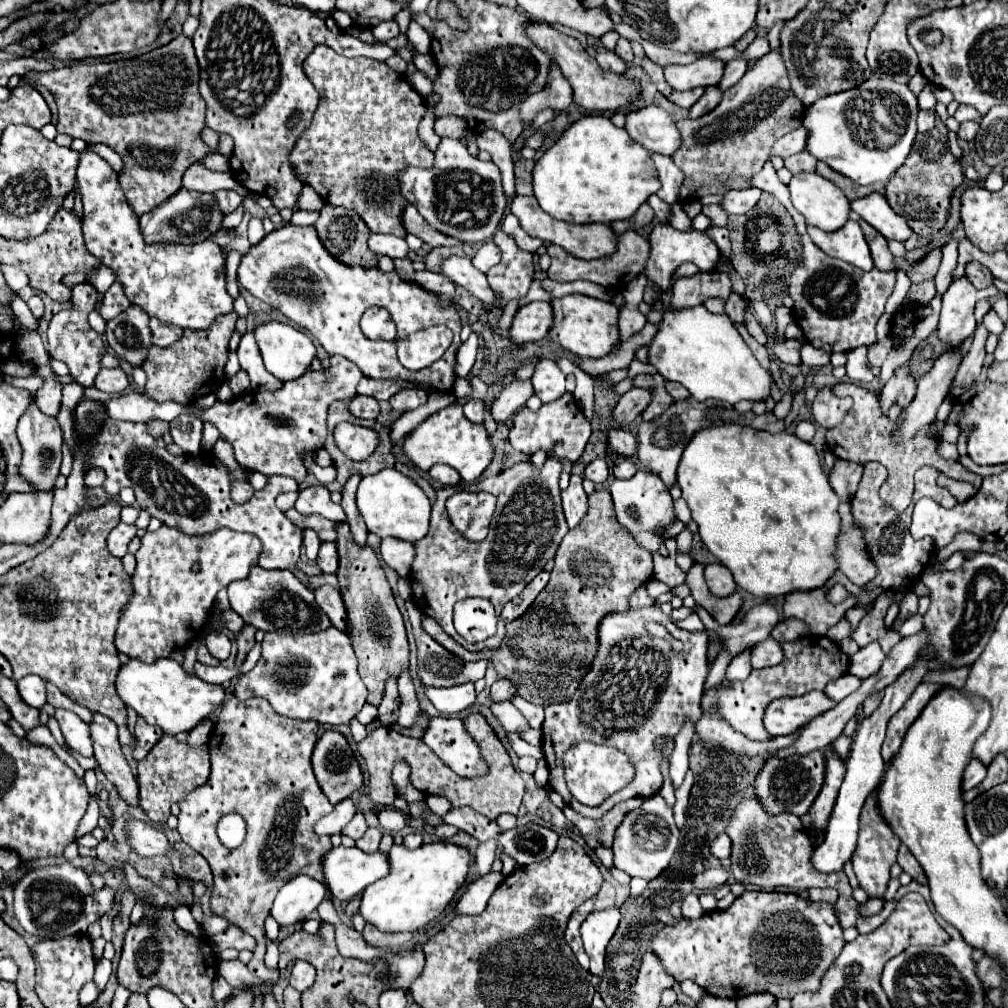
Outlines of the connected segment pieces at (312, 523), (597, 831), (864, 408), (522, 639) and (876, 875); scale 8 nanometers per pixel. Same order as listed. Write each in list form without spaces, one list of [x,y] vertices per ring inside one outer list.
[[[288,509],[286,517],[292,523],[296,523],[300,529],[312,529],[312,531],[316,531],[322,541],[336,541],[336,531],[334,531],[332,521],[328,521],[328,519],[320,517],[320,515],[302,515],[296,509]]]
[[[628,799],[628,801],[622,801],[622,803],[618,803],[614,809],[610,809],[602,819],[598,819],[598,821],[594,821],[594,819],[586,819],[586,817],[582,817],[580,813],[576,813],[572,807],[564,807],[562,811],[564,811],[564,815],[566,815],[566,819],[568,821],[572,821],[578,829],[580,829],[580,833],[582,833],[582,837],[584,837],[584,841],[586,841],[586,845],[590,847],[590,849],[594,849],[596,845],[612,845],[612,837],[614,837],[614,829],[620,825],[620,821],[624,819],[624,815],[628,813],[628,811],[632,811],[632,809],[638,809],[642,805],[642,799]]]
[[[836,383],[832,385],[832,393],[838,397],[852,397],[852,409],[848,411],[848,415],[844,417],[844,421],[836,427],[830,429],[826,433],[826,445],[828,449],[846,461],[854,461],[854,463],[866,463],[866,461],[878,461],[888,469],[888,479],[886,479],[886,489],[880,489],[880,499],[884,499],[884,503],[888,503],[894,511],[904,511],[910,503],[912,503],[912,493],[914,493],[914,473],[924,467],[924,465],[932,465],[936,467],[940,473],[946,473],[952,479],[958,481],[968,481],[976,487],[980,487],[982,477],[976,473],[970,473],[960,461],[944,461],[936,455],[936,441],[928,439],[928,427],[920,429],[916,433],[916,437],[908,443],[892,443],[892,429],[894,423],[888,421],[888,417],[880,411],[878,405],[878,397],[876,393],[856,385],[856,383]]]
[[[594,491],[584,523],[570,529],[556,551],[552,577],[538,595],[540,611],[532,607],[520,619],[512,621],[512,625],[508,623],[508,639],[500,649],[470,653],[450,635],[444,635],[440,625],[438,635],[432,635],[432,639],[466,661],[492,661],[494,669],[512,681],[518,693],[534,705],[566,703],[580,687],[592,659],[596,659],[600,619],[612,611],[626,611],[628,597],[652,577],[652,569],[652,555],[634,543],[628,531],[618,525],[610,493]]]
[[[870,795],[862,807],[862,817],[860,817],[860,835],[858,835],[858,845],[856,851],[852,853],[852,865],[854,865],[854,873],[860,881],[860,887],[868,893],[868,897],[876,897],[876,895],[884,895],[886,885],[890,881],[890,867],[896,863],[896,853],[898,853],[898,845],[900,839],[890,831],[890,827],[886,825],[886,821],[882,819],[882,815],[876,809],[876,801],[874,795]]]

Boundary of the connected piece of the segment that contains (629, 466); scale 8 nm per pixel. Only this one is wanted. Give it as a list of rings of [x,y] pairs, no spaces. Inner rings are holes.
[[[624,459],[615,463],[612,469],[616,479],[630,479],[638,471],[638,467],[630,459]]]

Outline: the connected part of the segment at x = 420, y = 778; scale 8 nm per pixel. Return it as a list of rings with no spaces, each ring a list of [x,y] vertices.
[[[470,713],[464,719],[464,727],[470,733],[470,737],[478,743],[480,757],[488,765],[488,771],[484,775],[468,777],[468,779],[456,775],[450,767],[442,765],[442,761],[434,755],[432,749],[428,749],[424,745],[424,741],[414,739],[414,737],[406,737],[398,729],[392,729],[392,727],[372,729],[366,735],[366,739],[362,739],[358,743],[358,753],[366,759],[368,773],[370,773],[370,797],[372,797],[372,801],[378,805],[384,805],[384,807],[390,807],[394,803],[394,799],[398,797],[398,787],[392,781],[392,769],[398,761],[406,761],[410,771],[412,771],[410,783],[418,791],[422,791],[424,795],[442,795],[452,803],[452,807],[468,805],[488,819],[496,819],[500,813],[518,815],[522,795],[524,795],[524,781],[522,781],[520,773],[514,769],[506,747],[502,745],[502,741],[498,739],[498,735],[494,733],[494,729],[490,727],[490,723],[486,721],[486,717],[482,713]]]

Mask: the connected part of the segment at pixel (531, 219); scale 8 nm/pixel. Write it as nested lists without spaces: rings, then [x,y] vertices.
[[[518,195],[512,203],[510,203],[510,213],[514,213],[520,221],[520,227],[530,235],[530,237],[538,237],[542,241],[554,243],[564,247],[568,253],[580,257],[580,259],[598,259],[604,255],[614,253],[616,249],[616,235],[612,233],[612,229],[608,225],[600,225],[600,223],[592,223],[592,227],[580,227],[576,223],[560,223],[558,219],[552,219],[552,215],[544,213],[540,209],[540,205],[536,203],[536,197],[524,197]]]

